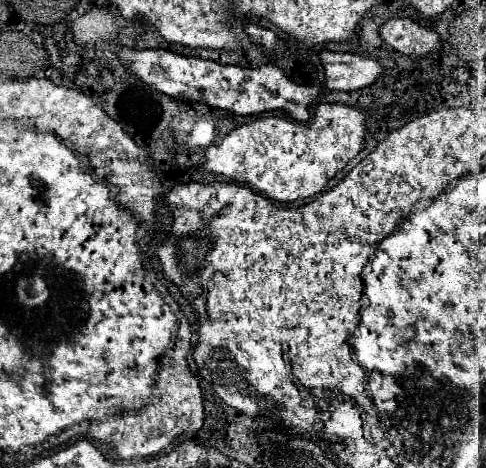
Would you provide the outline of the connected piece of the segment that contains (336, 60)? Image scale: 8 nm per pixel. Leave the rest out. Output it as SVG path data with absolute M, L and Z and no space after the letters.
M324 49L320 53L320 61L326 69L324 85L336 91L370 87L384 73L384 67L376 59L352 53L330 53Z

